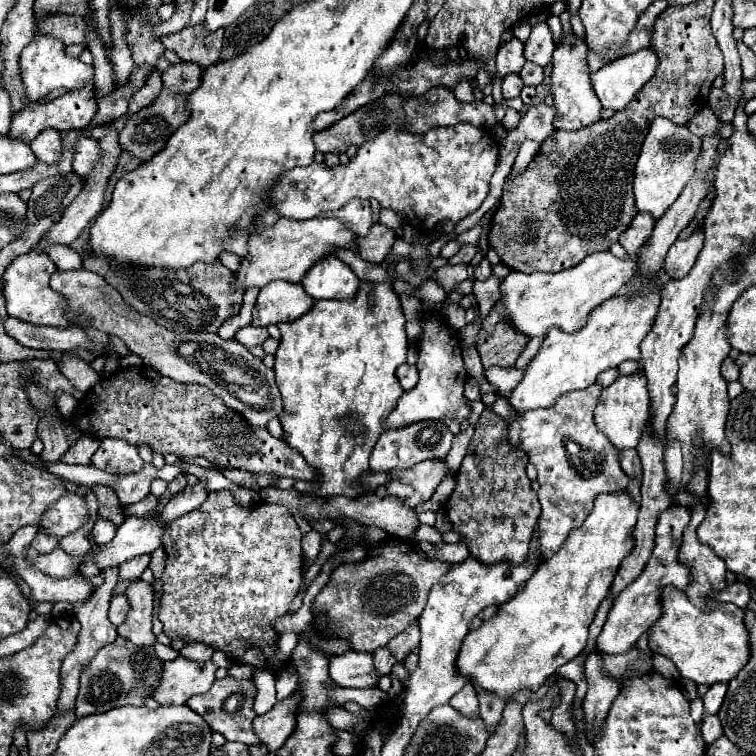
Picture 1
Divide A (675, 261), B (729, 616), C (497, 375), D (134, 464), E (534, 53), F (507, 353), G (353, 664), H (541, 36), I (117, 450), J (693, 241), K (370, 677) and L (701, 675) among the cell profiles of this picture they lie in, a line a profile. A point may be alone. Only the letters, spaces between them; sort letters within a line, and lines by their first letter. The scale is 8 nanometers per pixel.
A J
B L
C
D I
E H
F
G K

